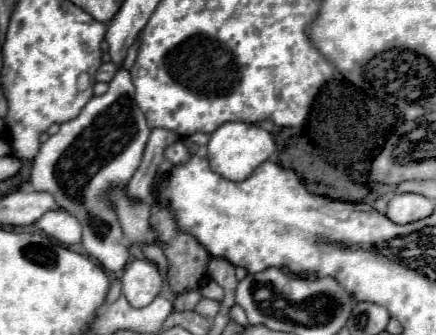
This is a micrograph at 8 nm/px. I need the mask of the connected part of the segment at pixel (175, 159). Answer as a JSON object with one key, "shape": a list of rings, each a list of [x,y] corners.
{"shape":[[[180,141],[172,143],[172,145],[170,145],[170,147],[166,147],[166,151],[164,151],[164,157],[166,157],[172,165],[188,163],[192,155],[194,155],[194,153],[192,153],[184,143],[180,143]]]}

